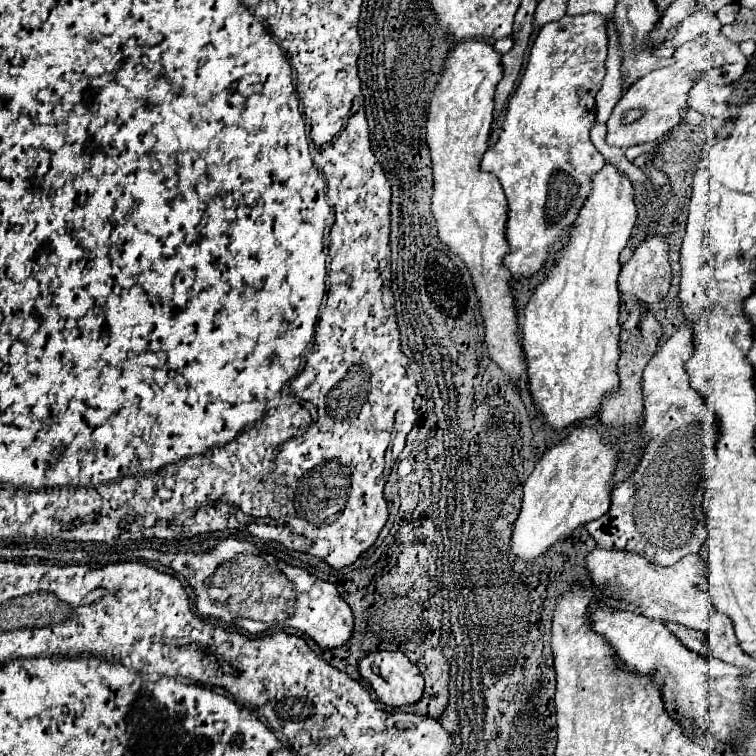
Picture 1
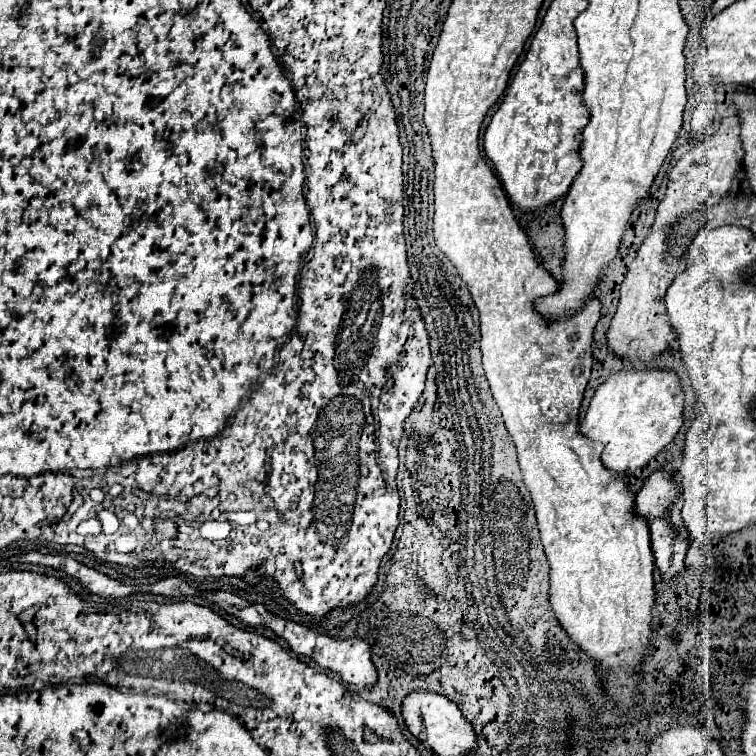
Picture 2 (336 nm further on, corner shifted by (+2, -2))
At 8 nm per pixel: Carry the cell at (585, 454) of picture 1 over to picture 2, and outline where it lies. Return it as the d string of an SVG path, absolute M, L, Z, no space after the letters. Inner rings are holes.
M631 368L621 370L609 376L605 384L595 390L595 396L587 408L583 422L579 424L579 432L595 442L603 442L601 462L607 470L617 476L629 476L635 470L643 468L651 458L655 458L679 432L683 424L683 388L675 372L667 370L653 370L653 368Z

